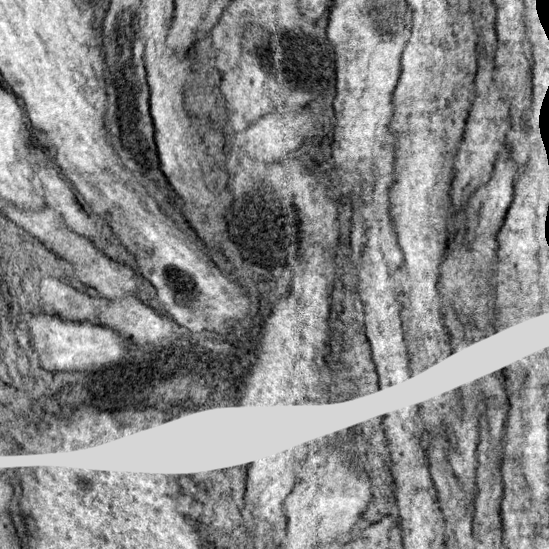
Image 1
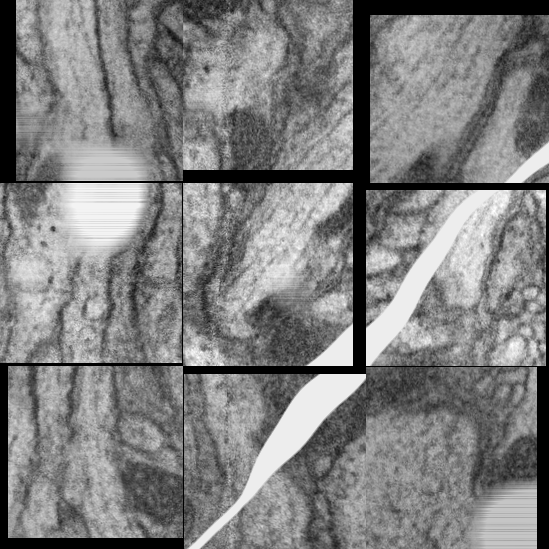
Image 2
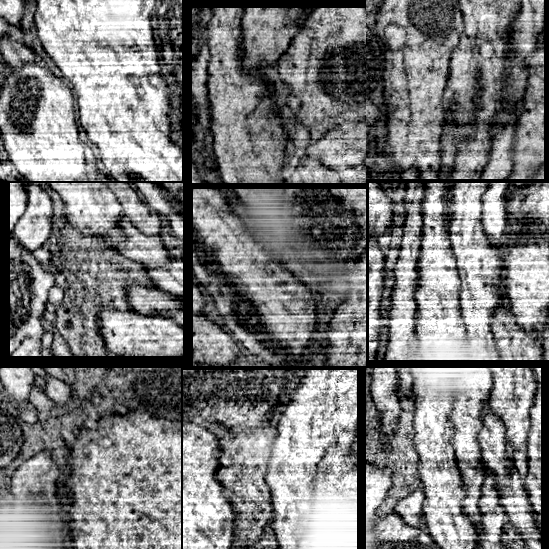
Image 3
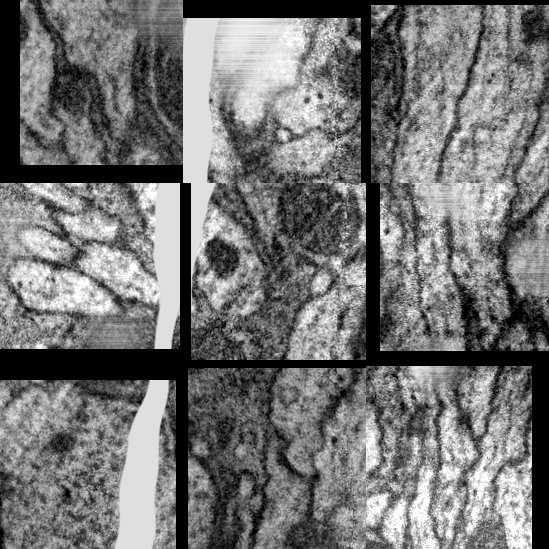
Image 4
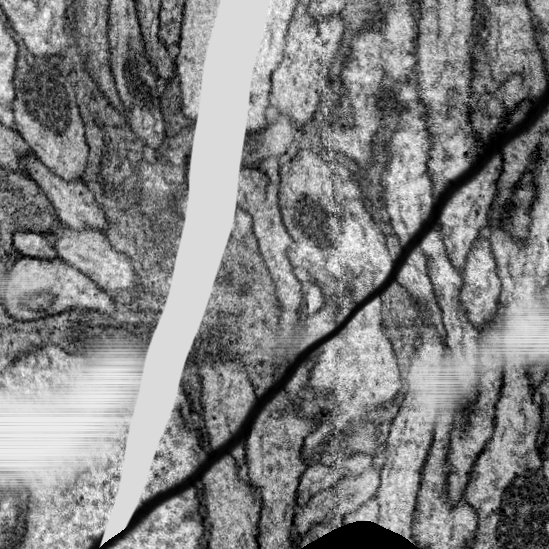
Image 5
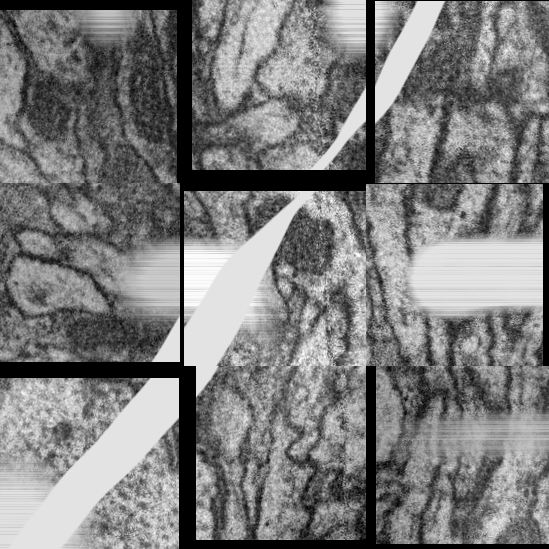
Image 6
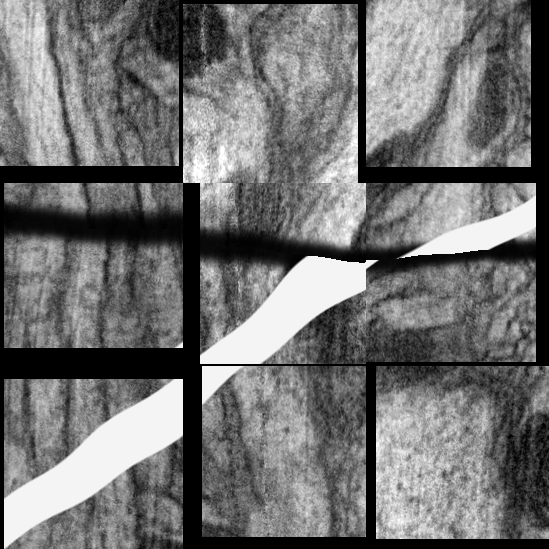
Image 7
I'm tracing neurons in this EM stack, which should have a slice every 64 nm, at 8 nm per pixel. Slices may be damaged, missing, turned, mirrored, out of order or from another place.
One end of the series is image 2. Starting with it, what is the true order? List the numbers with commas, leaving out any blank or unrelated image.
2, 7, 3, 1, 4, 6, 5

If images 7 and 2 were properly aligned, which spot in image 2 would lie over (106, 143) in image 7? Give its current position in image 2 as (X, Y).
(142, 84)

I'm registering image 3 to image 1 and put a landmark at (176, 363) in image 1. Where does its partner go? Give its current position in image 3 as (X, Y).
(215, 382)

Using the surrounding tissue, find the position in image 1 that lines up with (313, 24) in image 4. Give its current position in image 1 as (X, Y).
(252, 3)

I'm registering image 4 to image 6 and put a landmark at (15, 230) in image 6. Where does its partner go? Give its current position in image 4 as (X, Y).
(7, 225)

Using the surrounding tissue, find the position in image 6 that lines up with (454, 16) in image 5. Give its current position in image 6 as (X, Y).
(459, 43)

